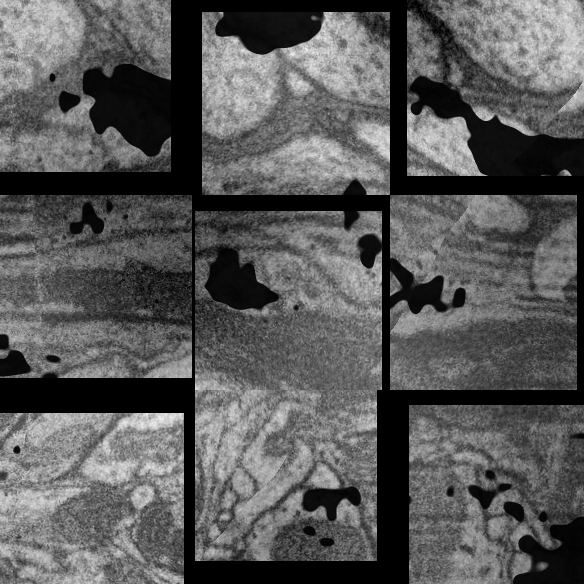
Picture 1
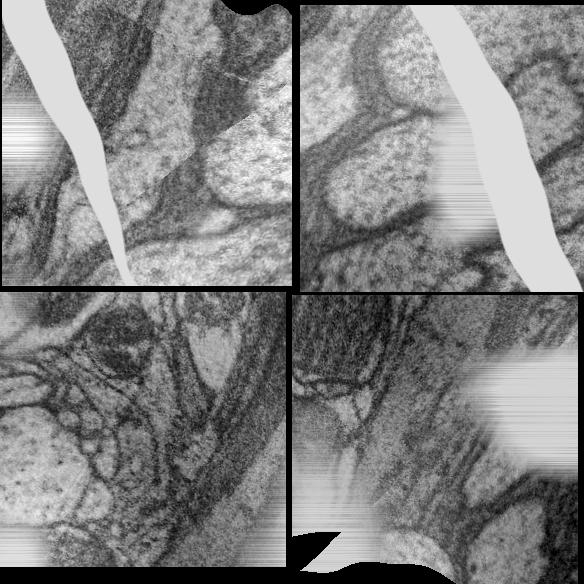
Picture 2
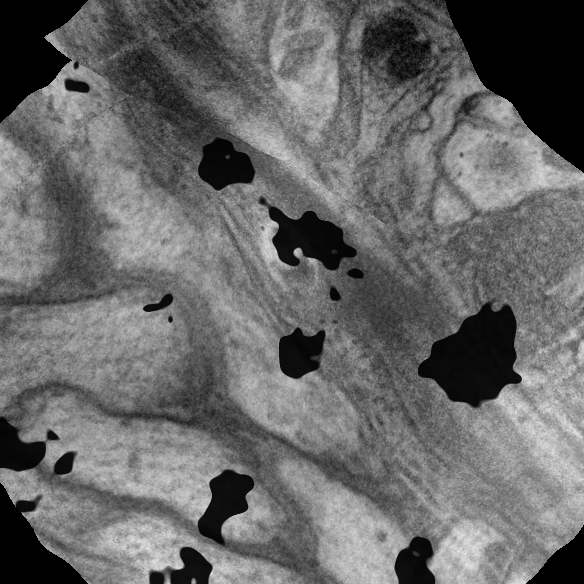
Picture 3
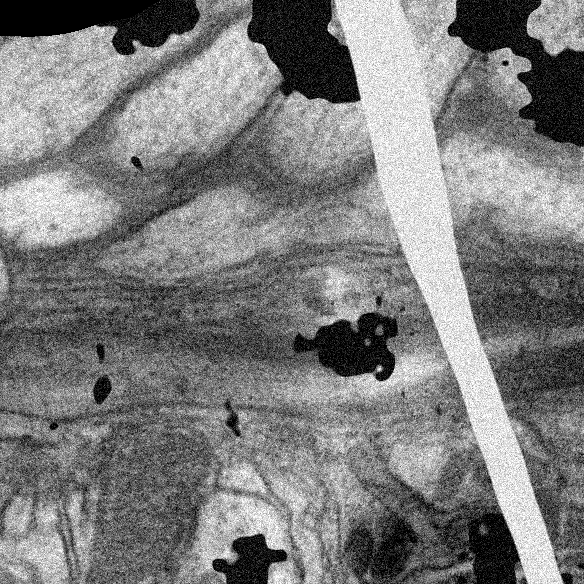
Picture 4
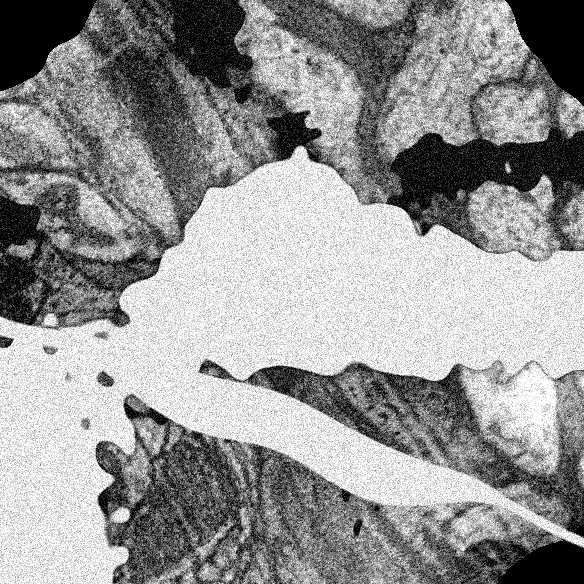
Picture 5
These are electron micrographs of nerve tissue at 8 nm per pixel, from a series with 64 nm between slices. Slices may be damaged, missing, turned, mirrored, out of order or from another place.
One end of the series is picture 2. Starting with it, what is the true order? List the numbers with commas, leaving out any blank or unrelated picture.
2, 4, 3, 5, 1

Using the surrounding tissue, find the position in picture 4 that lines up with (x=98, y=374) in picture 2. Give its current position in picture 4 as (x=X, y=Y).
(x=345, y=562)

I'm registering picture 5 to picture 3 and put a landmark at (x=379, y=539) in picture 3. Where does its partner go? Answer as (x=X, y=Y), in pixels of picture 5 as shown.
(x=497, y=428)

